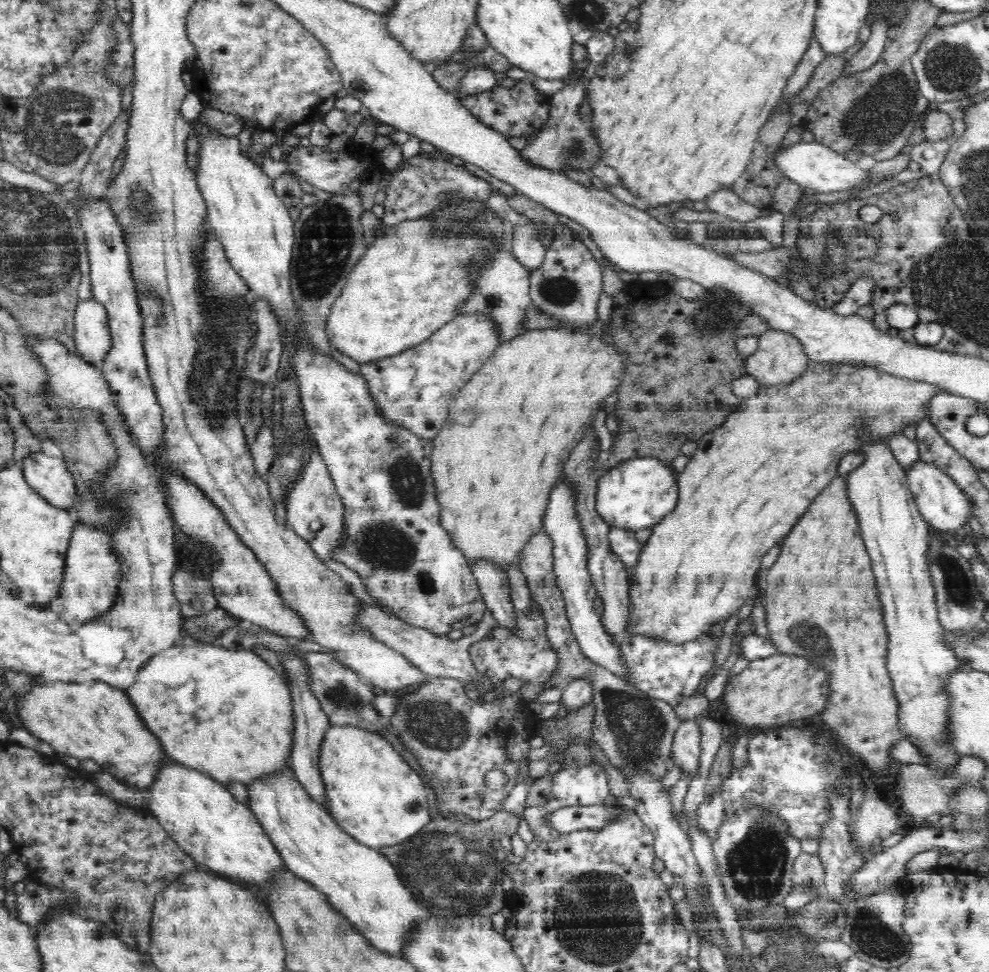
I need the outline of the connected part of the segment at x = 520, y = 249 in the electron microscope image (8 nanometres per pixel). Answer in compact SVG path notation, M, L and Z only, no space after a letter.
M532 222L527 225L516 226L514 230L513 255L530 270L538 269L545 259L547 236L536 229Z

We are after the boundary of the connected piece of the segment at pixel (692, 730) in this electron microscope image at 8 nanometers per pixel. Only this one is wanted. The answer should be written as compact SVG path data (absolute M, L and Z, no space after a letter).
M698 719L682 721L673 738L673 762L682 768L683 773L690 773L692 780L700 767L701 742Z

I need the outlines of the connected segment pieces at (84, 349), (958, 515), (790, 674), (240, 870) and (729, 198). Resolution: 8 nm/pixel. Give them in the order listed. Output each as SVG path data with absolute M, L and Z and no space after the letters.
M94 299L77 302L73 334L78 355L90 365L100 365L112 350L108 313Z
M921 460L905 473L911 495L914 496L915 506L923 519L928 522L927 526L932 528L934 534L954 536L960 530L964 530L964 526L968 524L968 518L972 516L972 506L970 506L968 495L960 490L954 480L948 478L948 475L944 474L937 466Z
M775 653L750 661L744 670L727 681L722 695L725 720L750 728L751 732L808 718L824 710L828 700L830 677L824 665L794 653Z
M166 757L149 791L152 801L147 805L148 812L158 820L168 836L197 862L198 867L217 873L233 883L240 884L244 880L259 886L266 886L272 873L283 867L282 857L252 810L238 802L228 788L214 778Z
M732 187L719 190L707 202L707 208L712 212L716 212L716 214L732 218L736 222L750 222L750 220L760 218L760 214L762 214L761 207L751 205L740 199Z

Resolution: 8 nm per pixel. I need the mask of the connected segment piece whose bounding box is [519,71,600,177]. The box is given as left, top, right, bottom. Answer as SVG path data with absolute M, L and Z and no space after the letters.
M582 71L572 77L572 82L562 90L555 92L551 98L551 108L547 121L527 137L526 146L519 151L520 156L534 167L545 168L564 173L564 170L580 170L592 177L589 169L600 161L598 139L590 132L590 126L582 121L579 106L586 100L586 90L581 81Z

